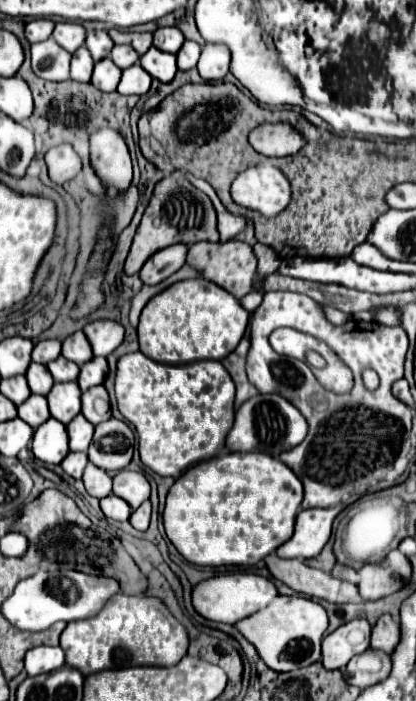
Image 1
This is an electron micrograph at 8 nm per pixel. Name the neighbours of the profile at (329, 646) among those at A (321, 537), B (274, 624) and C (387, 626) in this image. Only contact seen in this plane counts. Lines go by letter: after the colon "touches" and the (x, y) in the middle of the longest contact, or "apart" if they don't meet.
A: apart
B: touches (321, 648)
C: touches (369, 637)

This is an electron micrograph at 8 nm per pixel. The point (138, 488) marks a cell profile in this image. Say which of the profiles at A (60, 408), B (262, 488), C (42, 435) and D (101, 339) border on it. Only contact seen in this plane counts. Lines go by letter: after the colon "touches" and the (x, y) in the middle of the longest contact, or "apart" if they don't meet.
A: apart
B: apart
C: apart
D: apart

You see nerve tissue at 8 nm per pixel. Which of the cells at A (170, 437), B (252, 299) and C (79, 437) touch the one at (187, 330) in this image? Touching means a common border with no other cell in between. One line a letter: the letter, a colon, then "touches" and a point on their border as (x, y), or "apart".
A: touches (175, 364)
B: touches (244, 307)
C: apart

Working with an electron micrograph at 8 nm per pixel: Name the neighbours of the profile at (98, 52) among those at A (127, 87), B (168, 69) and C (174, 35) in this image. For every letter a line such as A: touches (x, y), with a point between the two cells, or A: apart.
A: apart
B: apart
C: apart

